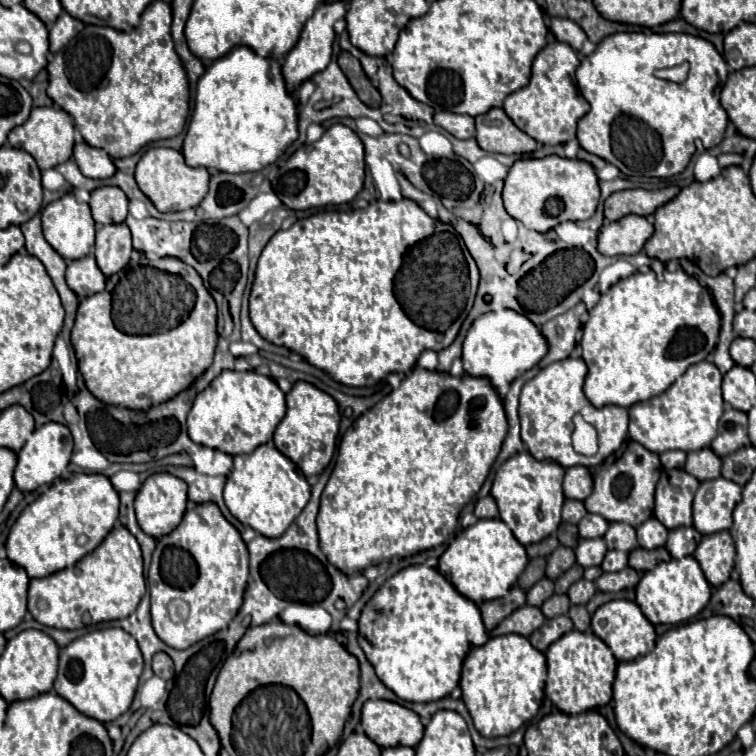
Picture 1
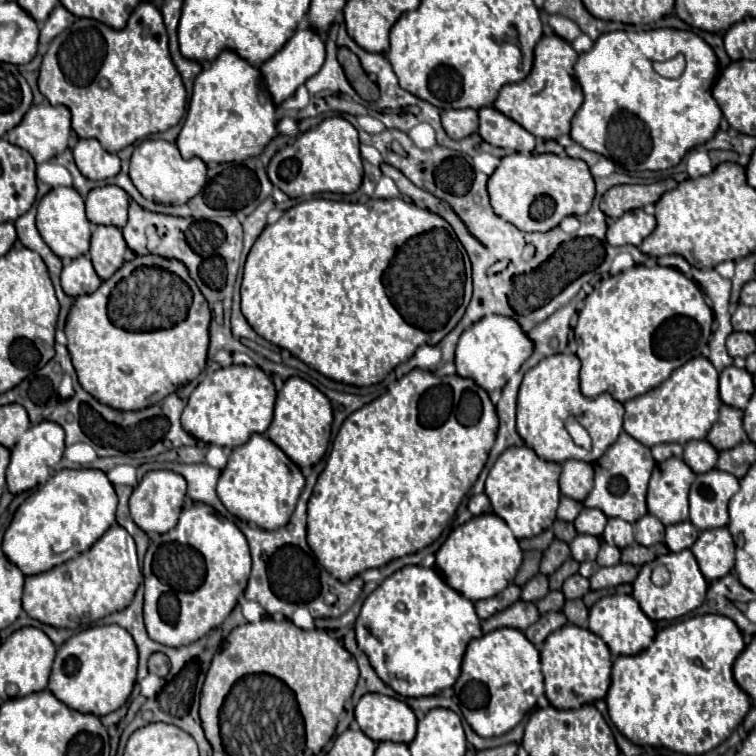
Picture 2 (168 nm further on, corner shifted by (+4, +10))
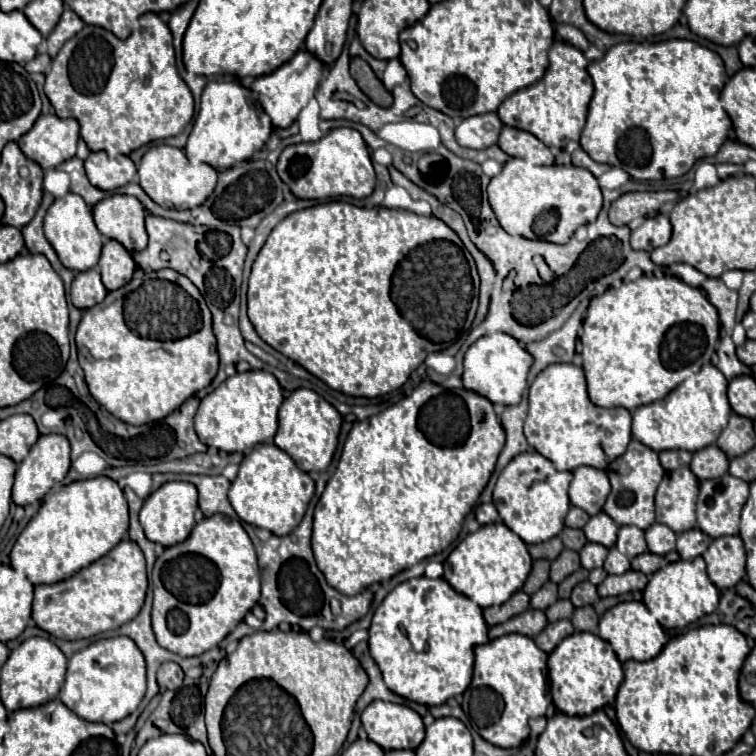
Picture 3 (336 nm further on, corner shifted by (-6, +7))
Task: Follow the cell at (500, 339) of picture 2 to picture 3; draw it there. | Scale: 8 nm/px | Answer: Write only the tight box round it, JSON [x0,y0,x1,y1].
[462,333,532,405]

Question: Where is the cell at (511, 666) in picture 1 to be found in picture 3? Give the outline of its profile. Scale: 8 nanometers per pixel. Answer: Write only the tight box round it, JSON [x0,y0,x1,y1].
[468,633,552,747]

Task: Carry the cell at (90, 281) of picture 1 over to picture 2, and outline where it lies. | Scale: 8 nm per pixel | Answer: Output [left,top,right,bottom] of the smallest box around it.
[62,256,100,296]

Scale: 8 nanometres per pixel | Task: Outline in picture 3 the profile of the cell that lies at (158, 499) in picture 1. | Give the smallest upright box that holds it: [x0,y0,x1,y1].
[140,481,198,547]

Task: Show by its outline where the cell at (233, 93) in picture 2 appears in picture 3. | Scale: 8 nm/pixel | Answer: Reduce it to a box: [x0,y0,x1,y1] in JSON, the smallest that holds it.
[184,79,272,169]

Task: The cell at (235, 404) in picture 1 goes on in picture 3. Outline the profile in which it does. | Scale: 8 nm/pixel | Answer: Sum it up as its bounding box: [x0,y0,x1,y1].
[194,373,282,453]

